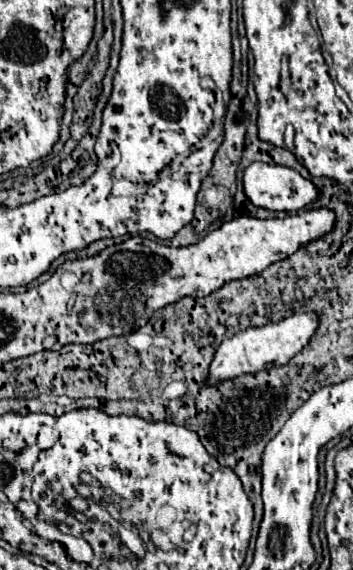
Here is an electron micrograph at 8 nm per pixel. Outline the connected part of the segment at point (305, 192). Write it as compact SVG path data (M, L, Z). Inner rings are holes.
M252 163L246 167L243 175L243 188L246 197L256 205L270 211L298 211L308 203L318 199L318 189L310 185L294 169L276 164ZM294 190L294 191L292 191Z

